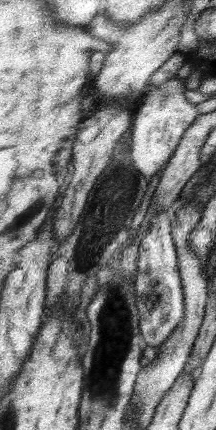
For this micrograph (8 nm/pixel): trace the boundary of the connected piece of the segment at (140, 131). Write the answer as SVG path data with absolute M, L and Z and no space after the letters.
M174 76L162 85L153 87L135 106L135 120L129 130L131 134L129 158L133 166L148 180L167 164L175 152L185 131L200 115L195 105L189 102L184 93L184 80Z

